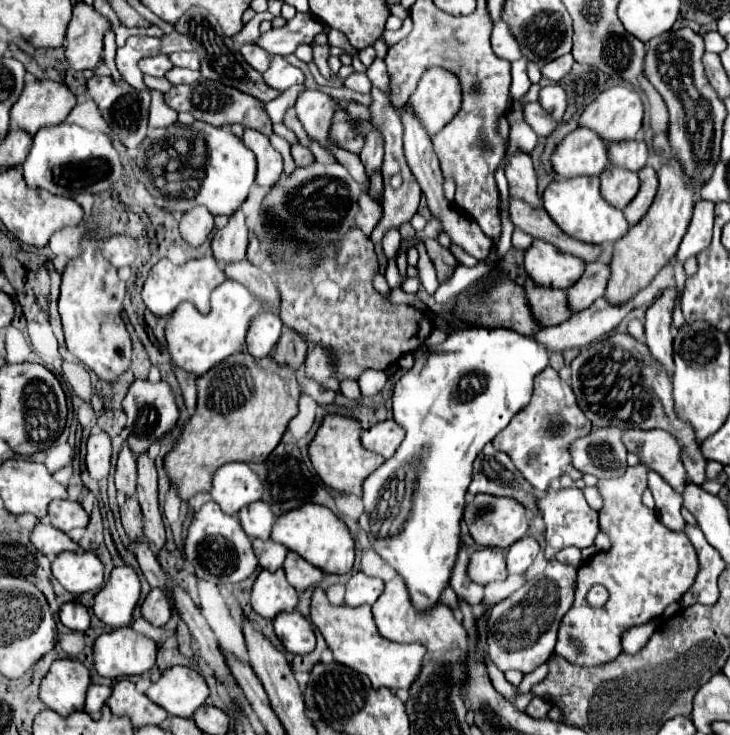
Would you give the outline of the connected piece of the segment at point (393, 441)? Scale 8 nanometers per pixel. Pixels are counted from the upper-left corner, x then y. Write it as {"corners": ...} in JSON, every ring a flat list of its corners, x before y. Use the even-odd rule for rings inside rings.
{"corners":[[387,419,363,431,361,441,365,449,389,459,395,453,395,449,401,445,403,437,405,437,405,429,399,423,395,423,393,419]]}

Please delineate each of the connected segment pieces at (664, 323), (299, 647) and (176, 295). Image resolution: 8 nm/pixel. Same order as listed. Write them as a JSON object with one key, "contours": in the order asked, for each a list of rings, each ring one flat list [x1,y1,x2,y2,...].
{"contours":[[[667,287,661,297,653,301,647,309,645,321,645,345,649,347,651,355,673,375,673,335,671,335,671,313,675,309,679,297,677,287]],[[283,611,275,617,275,635,293,655,307,655,315,649,313,625,299,611]],[[213,257,193,259,193,261,187,261,183,265,173,265,169,259,161,259,149,271,149,277,147,277,145,287,143,287,143,303,157,317,169,315,183,301,193,303,199,309,199,313,207,313,209,295,217,285,221,285,223,279,227,279,227,277]]]}

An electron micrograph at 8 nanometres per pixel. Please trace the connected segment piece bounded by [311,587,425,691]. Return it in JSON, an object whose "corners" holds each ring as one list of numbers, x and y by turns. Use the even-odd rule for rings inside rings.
{"corners":[[315,587,313,597,311,597,311,621,315,627,321,631,323,639,327,641,329,649,333,651,335,661,367,675,371,683,377,687,387,687,387,689,409,689,411,681,415,681,419,673,419,663,421,657,425,655,425,649,417,643,403,645,403,643,393,643,387,641,379,635,375,621,371,617,371,607,361,605,361,607,347,607,347,605,331,605,325,597,325,591]]}

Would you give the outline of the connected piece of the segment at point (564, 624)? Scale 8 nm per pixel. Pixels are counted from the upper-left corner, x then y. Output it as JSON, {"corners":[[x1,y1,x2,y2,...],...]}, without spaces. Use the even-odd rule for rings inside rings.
{"corners":[[645,465,629,467,627,473,619,479,599,479,599,483,597,483,597,491,603,499,603,507,599,511,599,525,601,525,601,531,609,537,611,547,607,551,595,553,585,565,579,567,575,603,561,621,557,647,555,647,557,655,565,657,567,661,571,661,575,665,595,667,595,665,603,665,603,663,609,663,611,659,615,659,621,653,621,635,635,625,643,625,643,623,649,623,655,617,659,617,669,603,679,601,683,597,683,593,693,585,693,581,699,573,697,553,695,553,691,541,687,539,687,535,667,529,657,519,655,510,647,509,641,503,641,495,645,489,647,489,647,467],[595,583,601,583,609,591,607,603,599,609,593,609,587,603,587,591]]}

